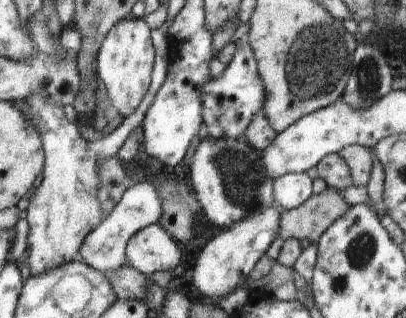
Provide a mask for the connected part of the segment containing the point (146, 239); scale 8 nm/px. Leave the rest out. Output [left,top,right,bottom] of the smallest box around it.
[125,223,184,277]

